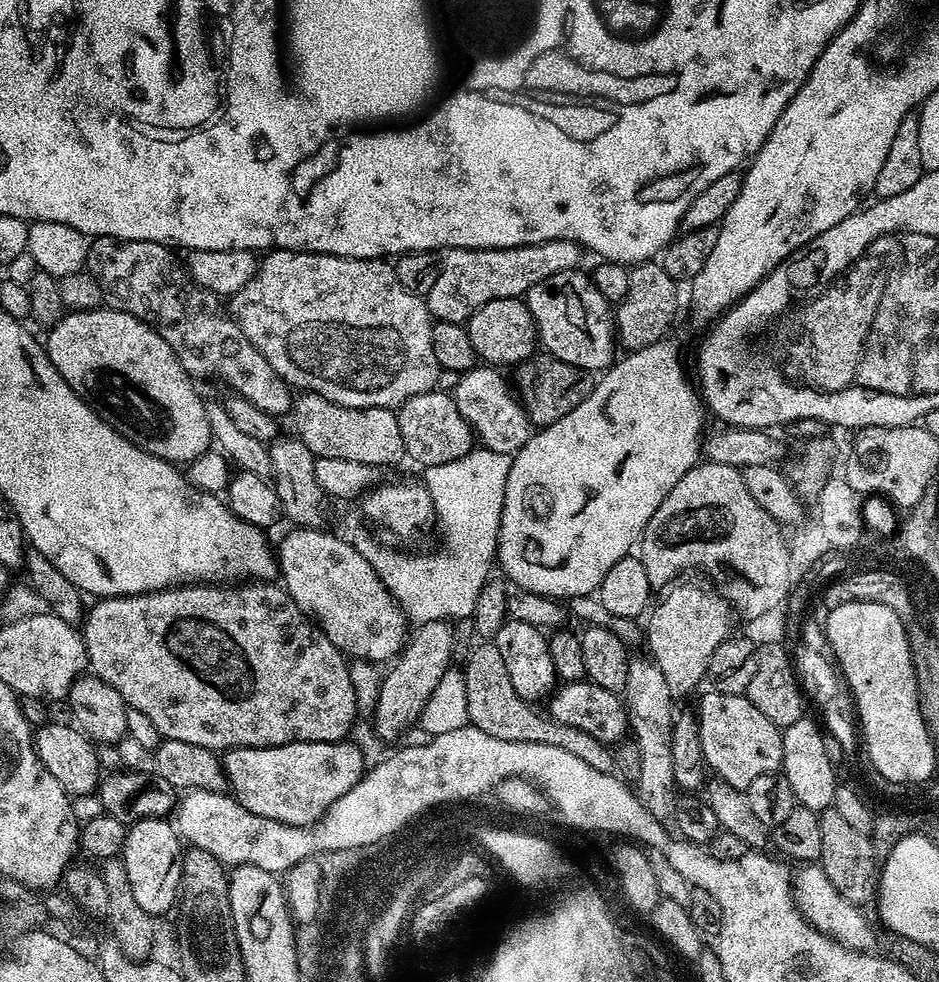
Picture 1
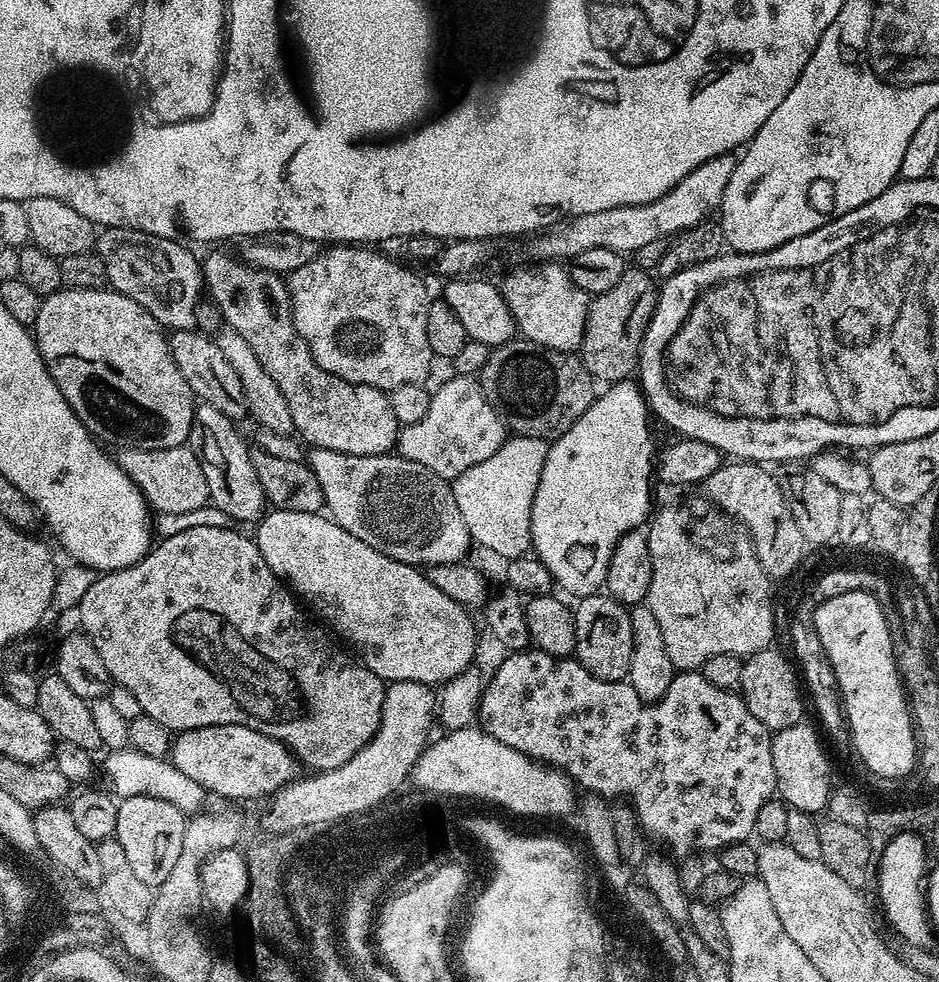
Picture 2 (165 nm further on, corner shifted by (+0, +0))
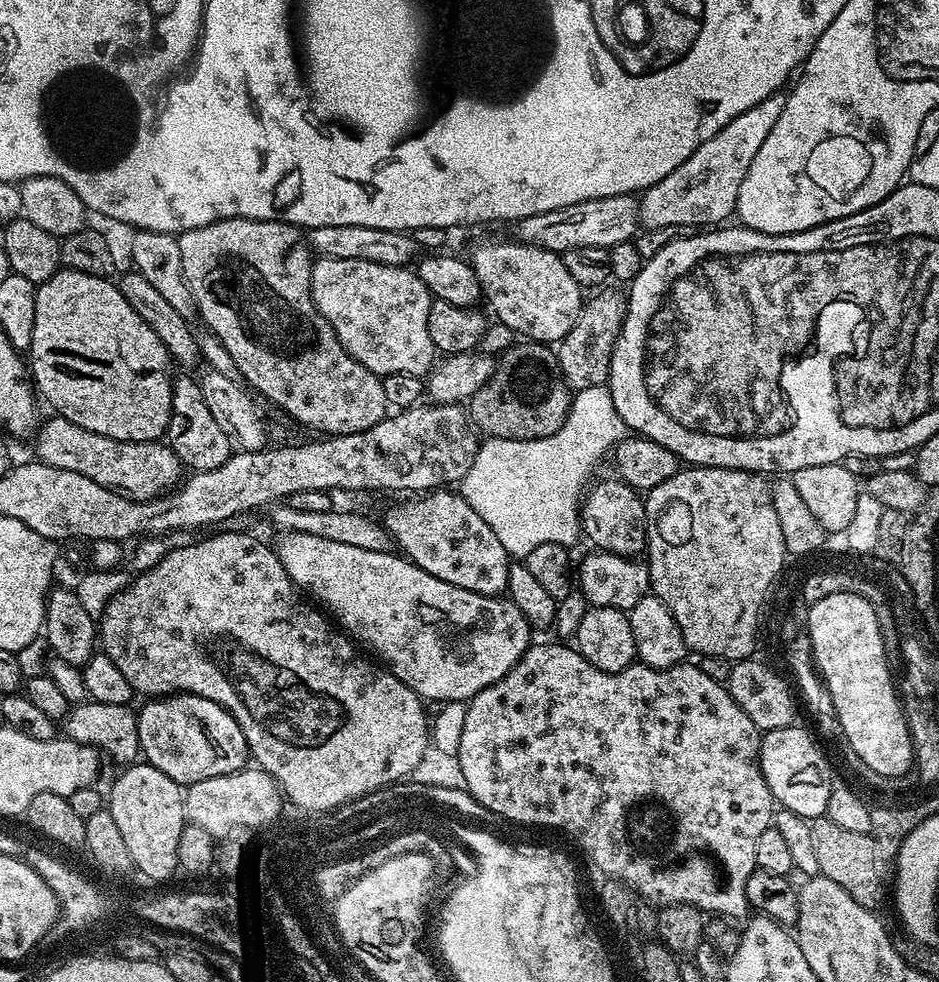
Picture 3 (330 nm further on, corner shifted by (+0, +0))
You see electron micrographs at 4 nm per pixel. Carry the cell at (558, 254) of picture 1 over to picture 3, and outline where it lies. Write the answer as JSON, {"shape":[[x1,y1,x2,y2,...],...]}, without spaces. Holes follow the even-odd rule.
{"shape":[[777,94,758,102,750,110,738,114,714,138,702,142,698,150,682,166,678,166,666,178,654,186,643,189,639,197,640,222,645,229,662,226,720,226,736,211,738,190,754,154,766,142,766,134,774,130,774,122,782,115,784,96]]}

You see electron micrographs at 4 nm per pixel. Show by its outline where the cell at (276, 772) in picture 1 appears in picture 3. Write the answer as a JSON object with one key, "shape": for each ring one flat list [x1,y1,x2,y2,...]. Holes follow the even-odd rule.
{"shape":[[189,692,152,698,138,708,136,721,143,759,162,770,175,784,206,782,206,778,240,772,249,763,248,743,238,722,225,708,210,702,210,698]]}

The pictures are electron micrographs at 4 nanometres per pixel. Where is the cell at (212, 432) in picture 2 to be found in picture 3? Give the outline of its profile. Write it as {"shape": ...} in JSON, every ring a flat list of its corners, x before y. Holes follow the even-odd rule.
{"shape":[[195,375,179,376,172,381,172,409,166,433,166,443,179,458,181,465,192,472,209,472,226,462,234,451,228,435,210,415,206,401,202,398,200,381]]}

